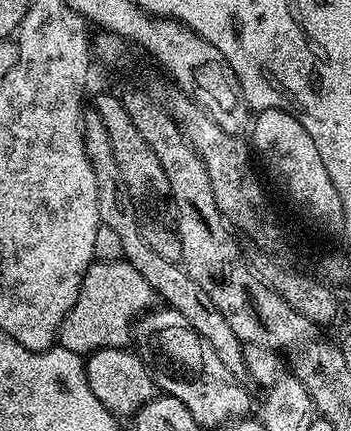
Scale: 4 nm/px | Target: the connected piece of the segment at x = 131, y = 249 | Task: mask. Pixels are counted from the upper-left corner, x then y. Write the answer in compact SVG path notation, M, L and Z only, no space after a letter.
M94 108L84 109L83 112L83 143L85 152L89 156L89 164L97 176L99 221L102 225L113 228L113 236L119 243L122 257L129 264L133 264L133 268L137 268L137 272L141 272L141 276L145 276L149 288L153 288L162 301L164 298L167 301L164 303L170 309L177 311L184 322L191 327L191 330L197 332L197 336L201 336L205 340L205 344L209 344L209 348L213 348L213 352L217 352L221 364L225 364L225 368L229 368L232 376L239 376L239 373L242 375L245 370L243 364L244 343L239 341L233 328L229 328L225 316L221 316L221 312L217 312L217 304L213 304L213 300L209 300L209 295L196 284L193 276L185 273L179 262L170 262L165 260L165 256L157 256L157 252L153 252L153 248L149 248L149 244L141 236L139 217L131 204L131 198L127 195L127 189L123 187L123 177L117 168L113 147L109 144L109 132L105 132L105 124L101 124L101 116L97 116Z

